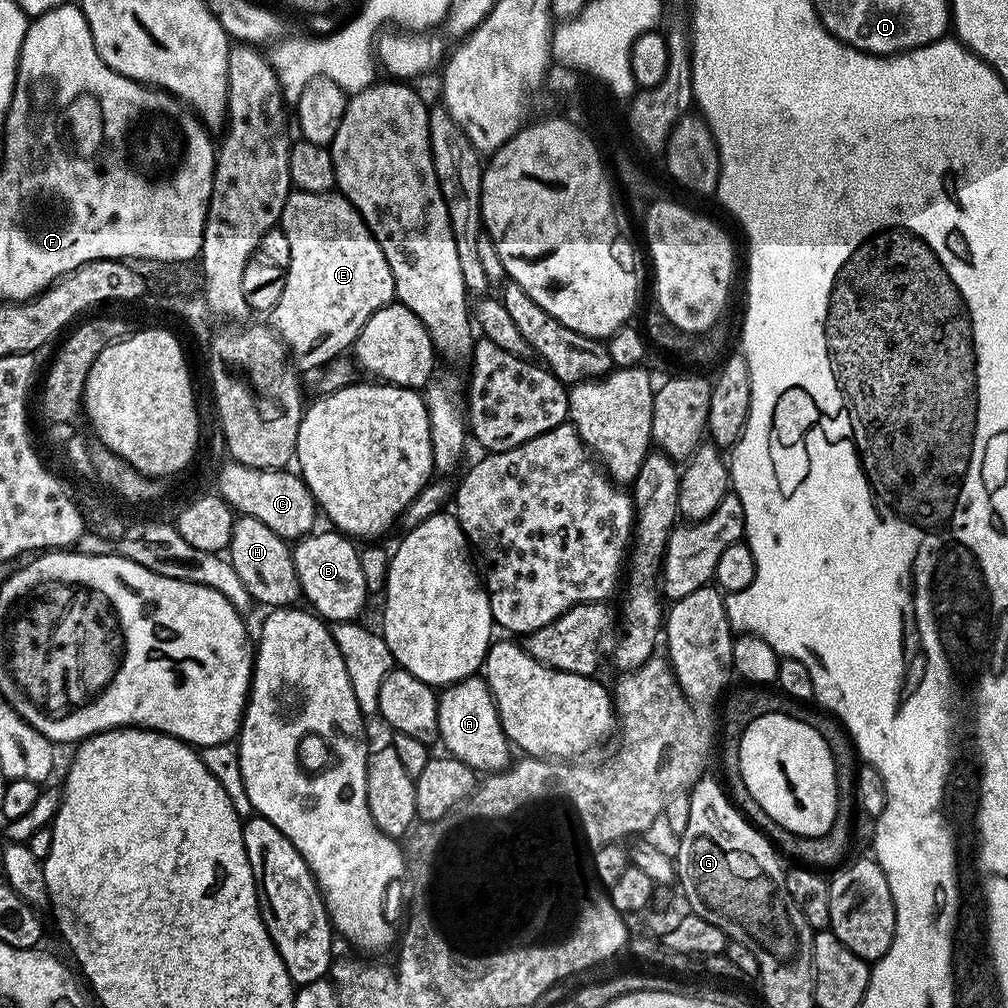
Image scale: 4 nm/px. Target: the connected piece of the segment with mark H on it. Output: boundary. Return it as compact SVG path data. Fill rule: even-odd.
M237 515L232 521L226 559L232 565L234 574L242 578L242 586L246 586L257 605L268 604L269 609L286 608L295 605L301 599L300 583L294 570L294 558L289 541L274 534L274 530L266 526L266 522L258 522L258 518L253 516Z

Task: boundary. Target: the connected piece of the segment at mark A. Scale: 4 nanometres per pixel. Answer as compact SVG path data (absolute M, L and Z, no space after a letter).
M483 675L467 676L464 680L459 680L456 684L447 685L438 696L438 730L440 731L439 743L445 744L447 751L455 756L457 760L466 762L477 773L491 774L497 770L503 770L513 763L513 745L504 732L504 727L500 721L500 715L496 709L496 703L492 697L492 691L488 681Z

